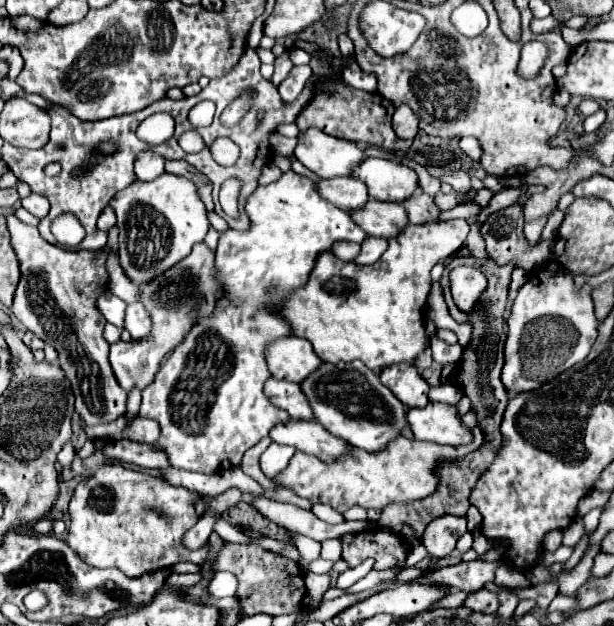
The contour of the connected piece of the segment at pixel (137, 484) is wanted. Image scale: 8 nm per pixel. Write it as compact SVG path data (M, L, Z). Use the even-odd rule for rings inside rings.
M104 465L90 479L78 483L70 501L72 525L66 545L90 567L116 567L128 577L170 567L174 563L206 561L208 547L188 551L182 547L182 535L200 519L204 499L184 487L172 487L160 477L138 473L122 465ZM152 509L164 511L164 515Z

